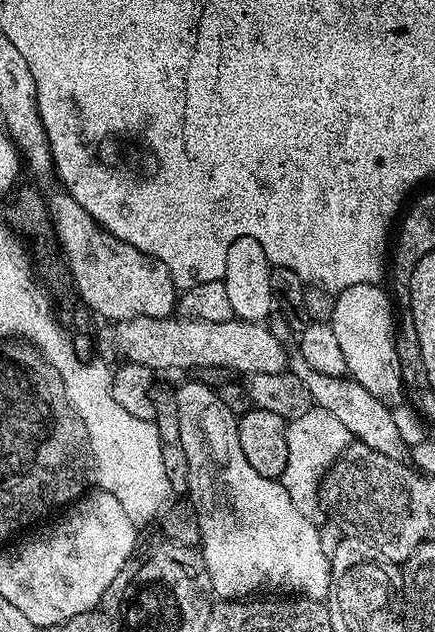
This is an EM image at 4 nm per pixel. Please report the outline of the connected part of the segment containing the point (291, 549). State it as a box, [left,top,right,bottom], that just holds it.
[173,378,331,601]

